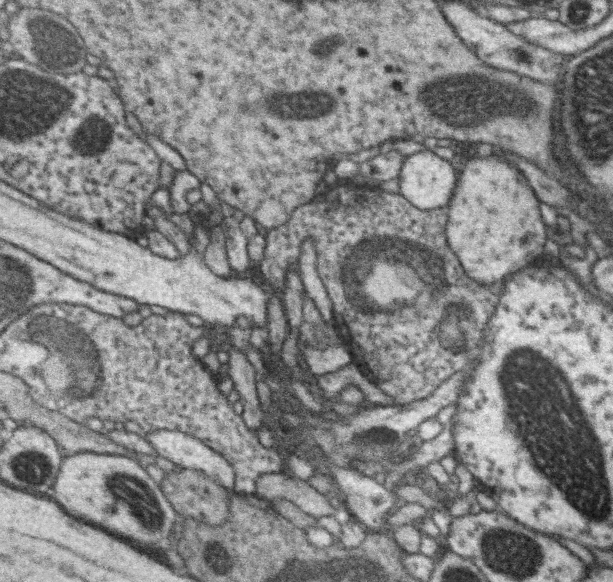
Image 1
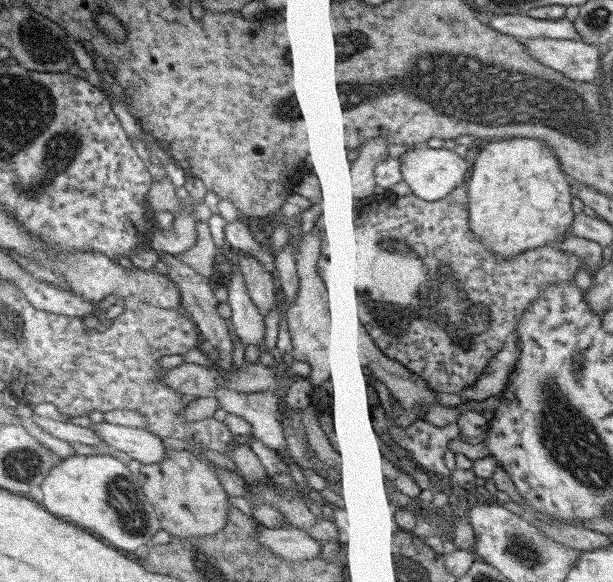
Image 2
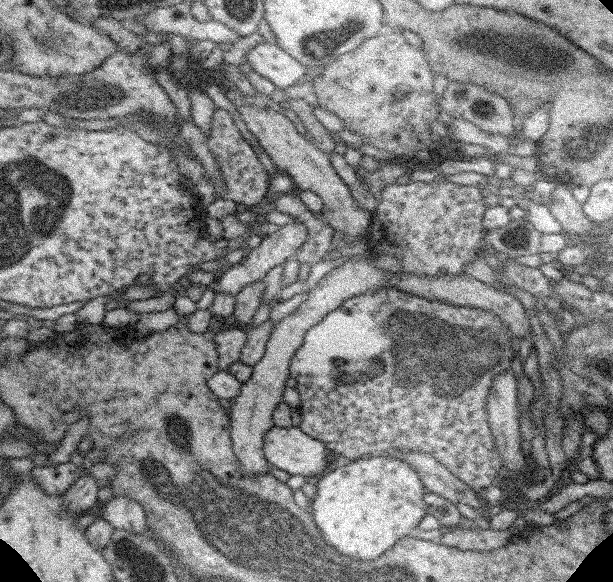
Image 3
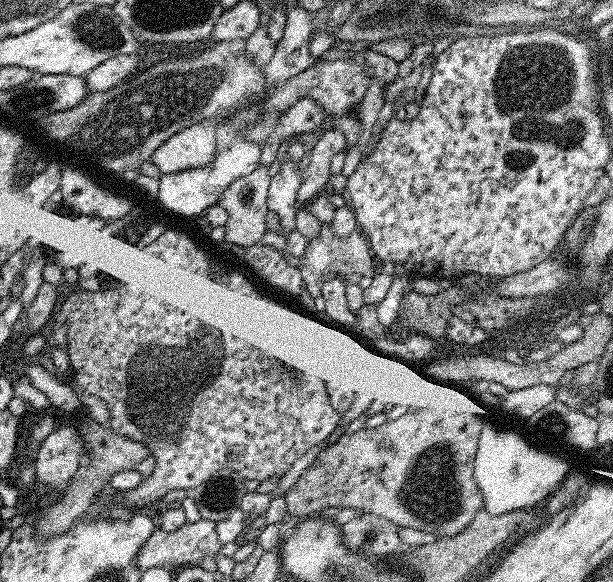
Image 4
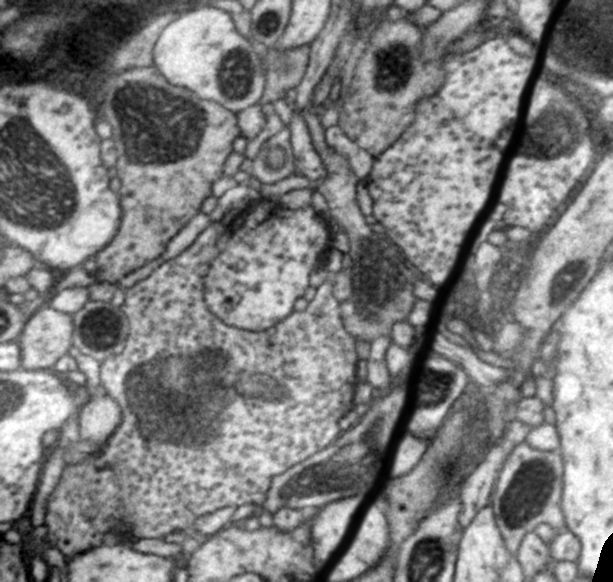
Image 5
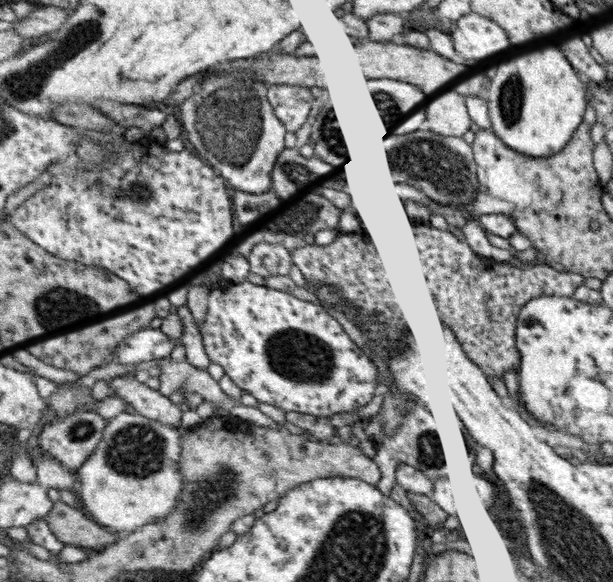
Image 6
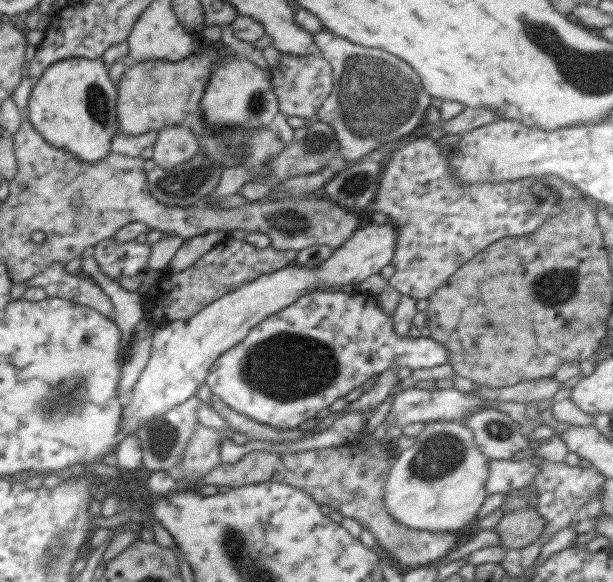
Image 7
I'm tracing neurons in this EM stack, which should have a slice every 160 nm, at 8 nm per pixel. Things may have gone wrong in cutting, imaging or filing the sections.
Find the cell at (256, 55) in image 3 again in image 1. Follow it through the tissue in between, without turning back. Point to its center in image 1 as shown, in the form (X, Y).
(186, 452)

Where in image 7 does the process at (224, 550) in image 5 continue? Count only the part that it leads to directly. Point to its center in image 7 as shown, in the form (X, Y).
(74, 204)

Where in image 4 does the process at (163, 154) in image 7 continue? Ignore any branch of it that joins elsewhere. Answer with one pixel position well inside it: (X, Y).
(194, 147)

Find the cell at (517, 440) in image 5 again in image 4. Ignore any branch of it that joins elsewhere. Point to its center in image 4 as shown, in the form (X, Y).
(107, 74)

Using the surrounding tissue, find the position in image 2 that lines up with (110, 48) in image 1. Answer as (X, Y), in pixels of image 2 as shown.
(95, 50)

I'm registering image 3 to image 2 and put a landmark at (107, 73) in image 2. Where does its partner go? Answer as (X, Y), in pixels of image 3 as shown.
(20, 319)

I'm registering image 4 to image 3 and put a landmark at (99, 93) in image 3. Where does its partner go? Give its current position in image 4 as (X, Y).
(577, 260)

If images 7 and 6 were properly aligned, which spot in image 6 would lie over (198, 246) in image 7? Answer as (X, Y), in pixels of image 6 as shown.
(426, 233)

